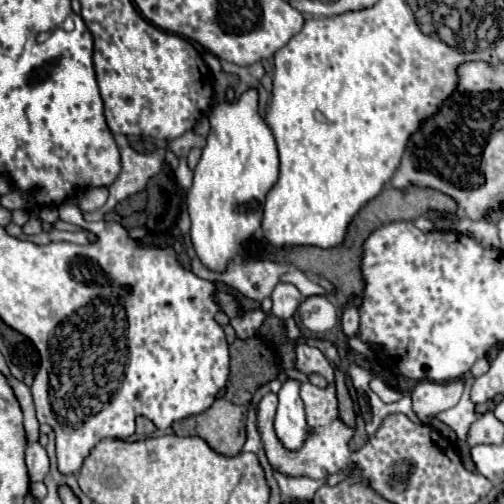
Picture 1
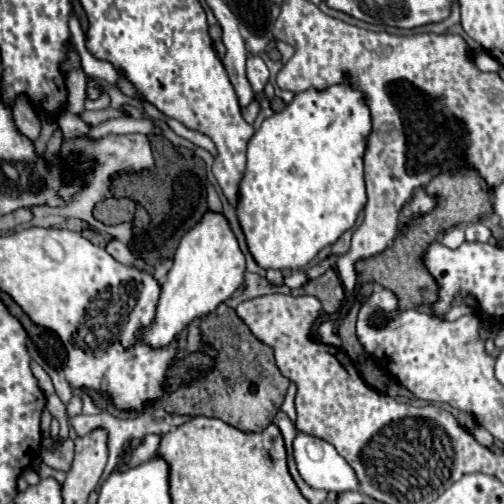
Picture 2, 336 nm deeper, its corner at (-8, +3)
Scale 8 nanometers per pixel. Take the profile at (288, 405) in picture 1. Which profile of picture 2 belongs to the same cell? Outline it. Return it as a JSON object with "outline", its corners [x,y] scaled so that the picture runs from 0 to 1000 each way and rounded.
{"outline":[[[591,857],[583,873],[583,909],[599,948],[619,968],[651,976],[714,972],[714,956],[694,921],[651,877]]]}

